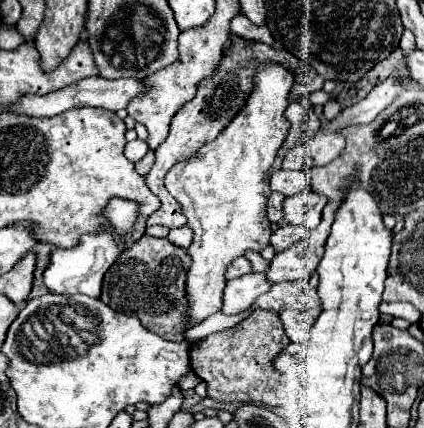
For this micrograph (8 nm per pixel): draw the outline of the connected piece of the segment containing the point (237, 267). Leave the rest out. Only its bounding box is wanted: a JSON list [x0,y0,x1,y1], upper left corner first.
[226,256,250,280]

